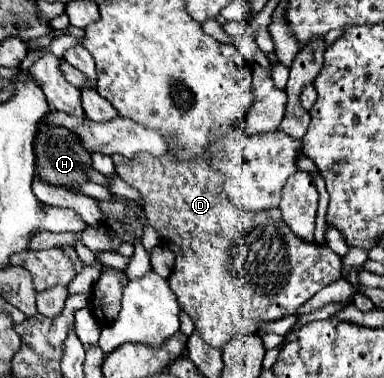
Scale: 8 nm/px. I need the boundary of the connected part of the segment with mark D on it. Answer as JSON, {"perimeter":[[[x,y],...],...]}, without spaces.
{"perimeter":[[[114,154],[112,160],[116,174],[144,196],[144,212],[148,214],[150,224],[162,236],[160,240],[164,240],[164,244],[176,254],[168,284],[176,294],[180,308],[192,318],[196,330],[210,346],[220,350],[232,336],[256,334],[262,322],[272,322],[284,318],[286,314],[294,314],[300,304],[316,294],[316,290],[336,282],[342,275],[340,256],[326,244],[318,244],[316,240],[306,242],[296,236],[282,222],[282,212],[278,208],[262,212],[238,210],[230,198],[226,198],[226,192],[222,192],[222,182],[226,176],[214,164],[210,164],[208,158],[190,158],[184,162],[174,154],[164,154],[160,158],[150,154],[134,158]]]}

